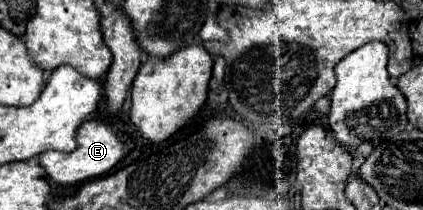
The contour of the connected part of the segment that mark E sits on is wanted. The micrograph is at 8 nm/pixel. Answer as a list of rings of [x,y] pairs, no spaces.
[[[85,120],[79,126],[77,148],[73,152],[59,152],[59,150],[47,150],[39,156],[39,164],[45,168],[49,178],[53,178],[59,184],[79,184],[85,180],[99,178],[107,174],[121,158],[123,158],[123,142],[117,138],[117,134],[99,120]]]

